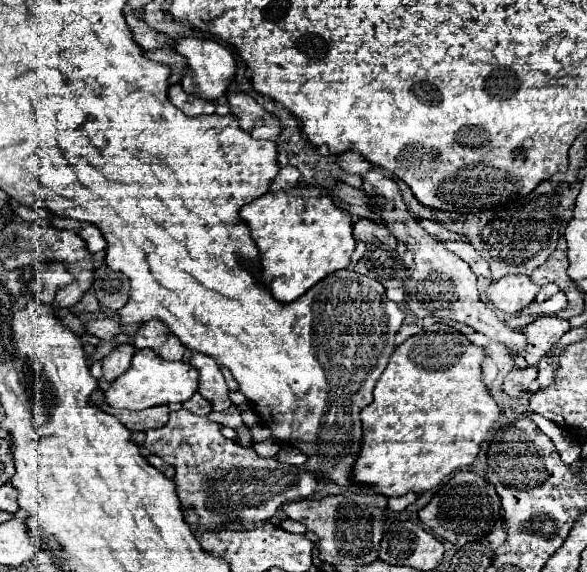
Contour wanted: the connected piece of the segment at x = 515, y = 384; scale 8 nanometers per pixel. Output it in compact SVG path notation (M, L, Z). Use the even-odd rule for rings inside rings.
M526 367L526 369L512 369L506 379L504 379L504 393L510 397L526 397L530 395L530 387L536 381L538 369L536 367Z

